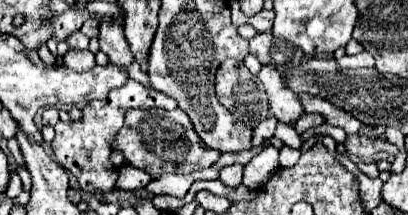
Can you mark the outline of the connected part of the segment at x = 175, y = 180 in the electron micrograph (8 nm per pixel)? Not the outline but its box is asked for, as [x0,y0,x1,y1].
[140,171,204,197]

